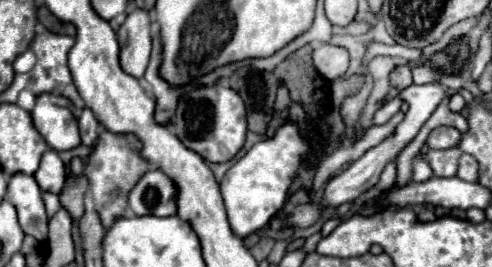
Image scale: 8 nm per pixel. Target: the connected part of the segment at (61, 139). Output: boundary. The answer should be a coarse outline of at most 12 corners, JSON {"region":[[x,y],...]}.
{"region":[[40,94],[32,120],[50,148],[80,144],[78,110]]}

